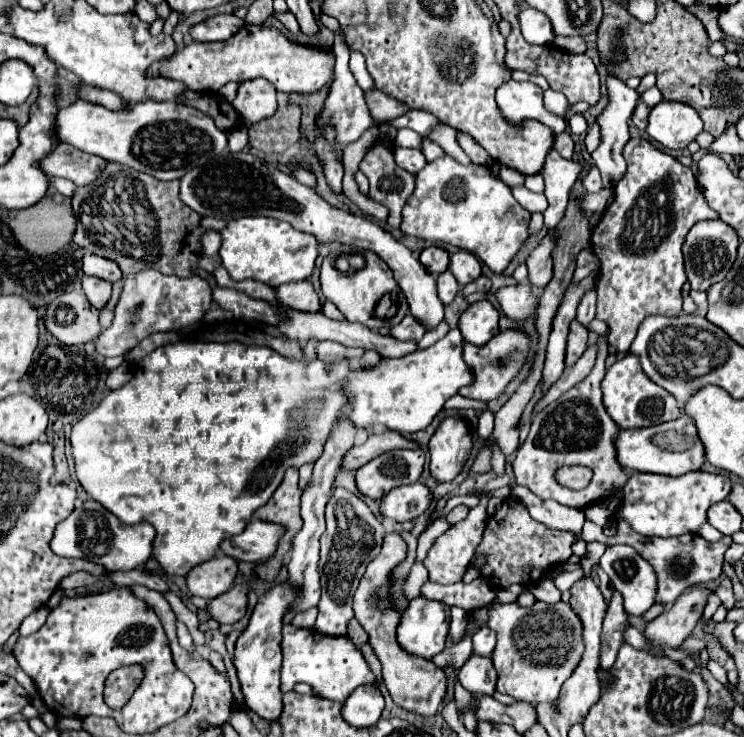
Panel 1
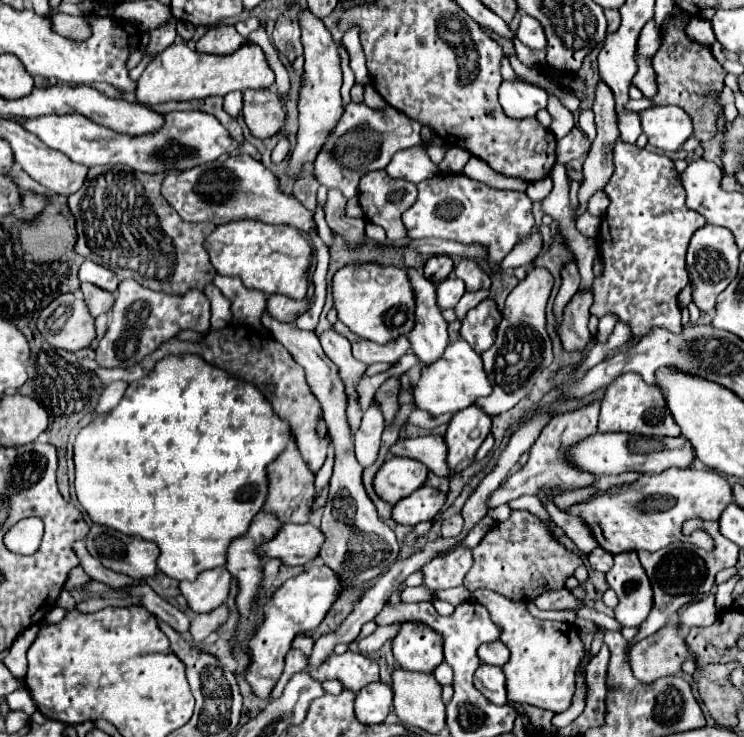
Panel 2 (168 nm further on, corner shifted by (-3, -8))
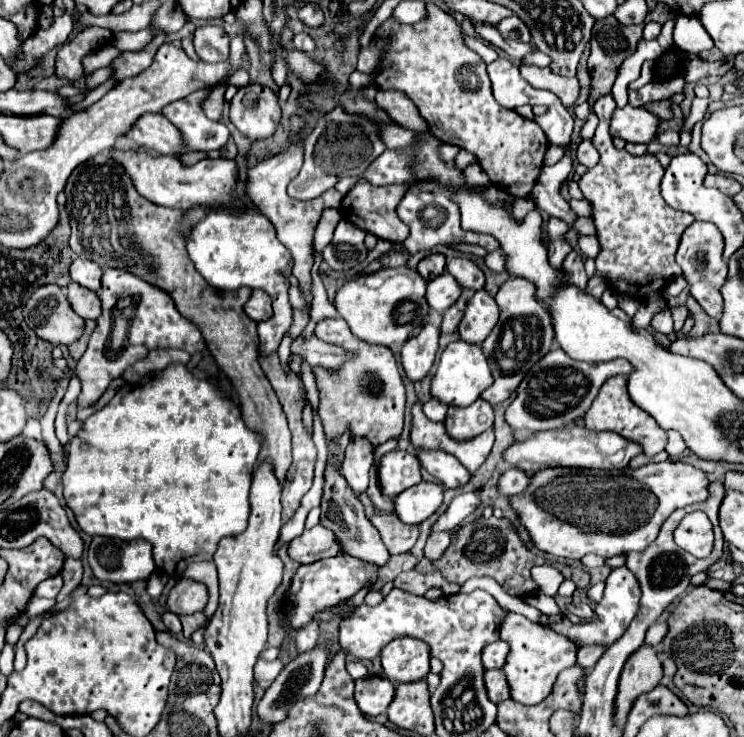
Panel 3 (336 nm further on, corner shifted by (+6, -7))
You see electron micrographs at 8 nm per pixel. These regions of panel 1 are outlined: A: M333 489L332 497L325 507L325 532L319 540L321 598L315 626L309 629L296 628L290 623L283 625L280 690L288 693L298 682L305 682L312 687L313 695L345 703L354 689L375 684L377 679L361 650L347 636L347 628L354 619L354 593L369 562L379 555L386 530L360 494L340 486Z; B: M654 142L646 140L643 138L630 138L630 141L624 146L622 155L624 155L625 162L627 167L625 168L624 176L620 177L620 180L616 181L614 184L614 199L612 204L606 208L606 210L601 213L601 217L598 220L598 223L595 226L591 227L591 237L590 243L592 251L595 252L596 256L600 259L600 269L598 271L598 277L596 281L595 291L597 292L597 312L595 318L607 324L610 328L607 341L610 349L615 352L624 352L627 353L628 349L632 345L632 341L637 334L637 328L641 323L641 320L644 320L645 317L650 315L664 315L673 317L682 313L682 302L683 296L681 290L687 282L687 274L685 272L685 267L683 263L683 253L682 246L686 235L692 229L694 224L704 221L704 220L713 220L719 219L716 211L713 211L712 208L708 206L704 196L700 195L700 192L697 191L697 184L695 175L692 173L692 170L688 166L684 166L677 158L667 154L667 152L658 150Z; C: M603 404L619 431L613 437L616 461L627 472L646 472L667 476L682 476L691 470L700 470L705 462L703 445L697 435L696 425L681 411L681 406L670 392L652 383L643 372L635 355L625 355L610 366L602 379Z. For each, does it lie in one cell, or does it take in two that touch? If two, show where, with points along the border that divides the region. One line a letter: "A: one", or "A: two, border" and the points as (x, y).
A: two, border (314, 629), (325, 635), (346, 635)
B: one
C: two, border (682, 412), (678, 417), (669, 421), (643, 427), (619, 429)

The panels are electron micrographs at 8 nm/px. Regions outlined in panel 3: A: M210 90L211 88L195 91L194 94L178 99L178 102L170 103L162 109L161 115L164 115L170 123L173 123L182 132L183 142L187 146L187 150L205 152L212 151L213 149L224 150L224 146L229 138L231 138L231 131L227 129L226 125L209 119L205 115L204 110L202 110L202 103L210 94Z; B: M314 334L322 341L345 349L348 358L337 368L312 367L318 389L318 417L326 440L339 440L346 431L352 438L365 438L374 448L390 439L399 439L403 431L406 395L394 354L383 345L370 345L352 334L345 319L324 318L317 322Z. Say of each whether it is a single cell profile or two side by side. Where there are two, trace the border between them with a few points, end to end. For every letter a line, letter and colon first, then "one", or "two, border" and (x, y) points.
A: one
B: one

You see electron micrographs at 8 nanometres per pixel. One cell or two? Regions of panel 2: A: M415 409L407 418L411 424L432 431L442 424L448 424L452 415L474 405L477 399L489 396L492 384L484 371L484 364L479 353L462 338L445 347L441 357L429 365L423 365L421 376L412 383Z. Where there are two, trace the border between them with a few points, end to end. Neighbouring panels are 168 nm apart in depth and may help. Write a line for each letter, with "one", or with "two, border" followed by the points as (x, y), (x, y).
A: two, border (415, 408), (423, 409), (433, 417), (446, 411), (451, 415)

